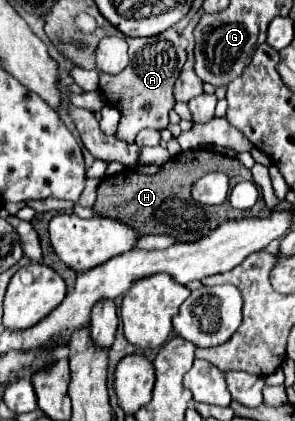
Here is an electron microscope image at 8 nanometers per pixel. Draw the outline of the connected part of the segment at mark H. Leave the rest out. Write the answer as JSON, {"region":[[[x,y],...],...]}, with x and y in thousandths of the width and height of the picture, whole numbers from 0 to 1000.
{"region":[[[647,354],[614,359],[607,368],[580,373],[553,397],[539,397],[519,416],[485,416],[458,401],[424,401],[397,416],[363,416],[342,425],[329,444],[329,482],[322,496],[369,515],[403,515],[417,534],[451,534],[485,558],[580,558],[600,577],[647,577],[675,572],[722,544],[736,544],[756,525],[824,520],[817,496],[790,496],[776,477],[749,487],[675,487],[647,468],[647,439],[715,411],[749,406],[776,420],[776,444],[803,439],[810,430],[851,430],[851,406],[803,378],[729,363],[715,354]]]}

